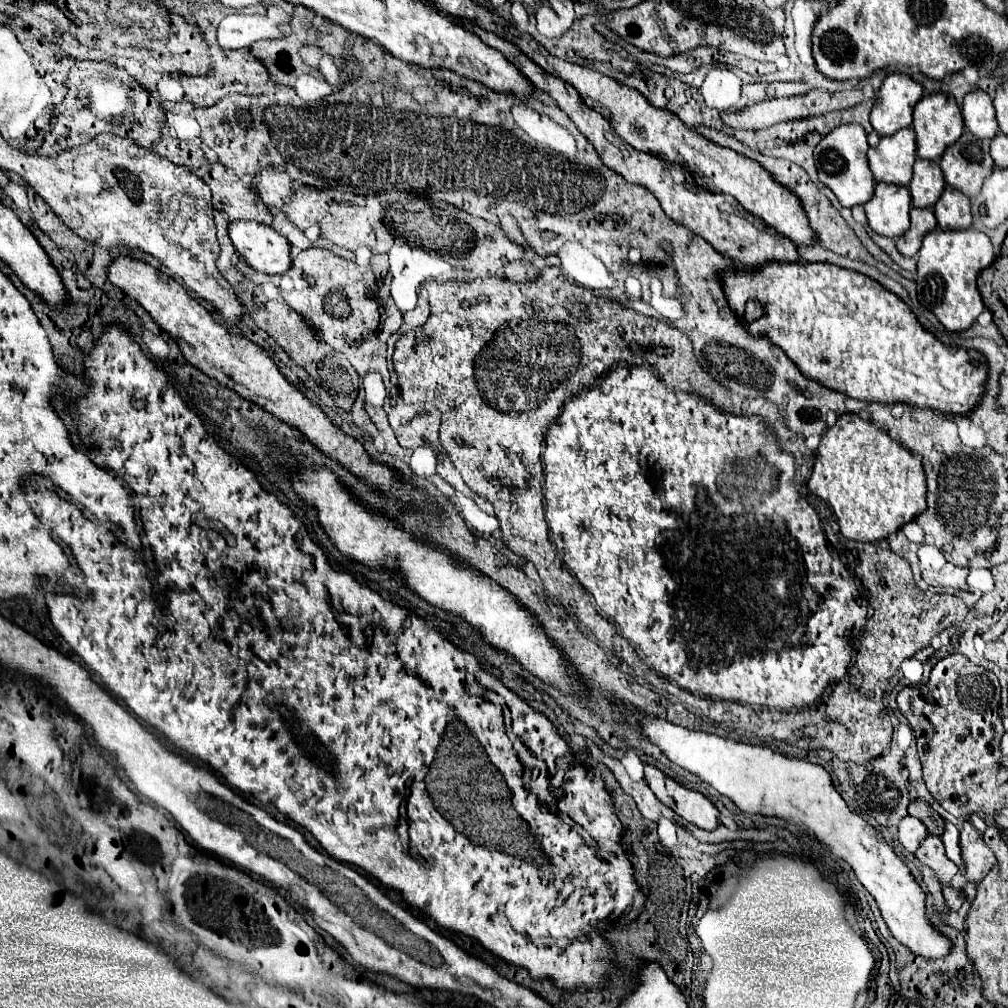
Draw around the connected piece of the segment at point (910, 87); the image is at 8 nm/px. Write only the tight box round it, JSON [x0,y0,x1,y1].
[870,74,924,136]

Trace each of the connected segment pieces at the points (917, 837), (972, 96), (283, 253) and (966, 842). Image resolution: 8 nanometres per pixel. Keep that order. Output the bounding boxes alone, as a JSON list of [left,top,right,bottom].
[[898,816,928,854],[962,90,998,140],[228,220,290,274],[960,822,996,884]]

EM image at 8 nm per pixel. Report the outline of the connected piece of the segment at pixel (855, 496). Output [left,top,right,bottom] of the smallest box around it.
[808,414,926,542]

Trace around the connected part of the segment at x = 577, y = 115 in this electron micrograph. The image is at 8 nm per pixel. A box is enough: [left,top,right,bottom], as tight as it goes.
[464,22,800,268]

